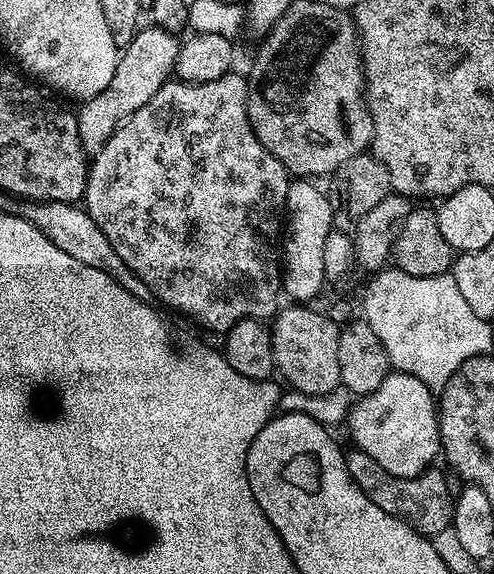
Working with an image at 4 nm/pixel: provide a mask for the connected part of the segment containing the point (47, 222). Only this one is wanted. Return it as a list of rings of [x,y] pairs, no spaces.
[[[23,201],[20,206],[17,209],[18,216],[33,223],[33,227],[42,231],[54,245],[61,247],[65,255],[73,255],[73,259],[85,263],[85,267],[97,267],[97,271],[105,271],[105,275],[109,275],[109,279],[117,279],[117,283],[121,283],[121,287],[125,287],[129,295],[137,295],[137,299],[145,302],[152,300],[149,287],[145,287],[145,283],[141,283],[141,279],[137,279],[137,275],[133,275],[133,271],[125,267],[121,255],[113,251],[113,243],[105,239],[105,231],[101,231],[101,227],[93,223],[86,208],[69,201]]]

